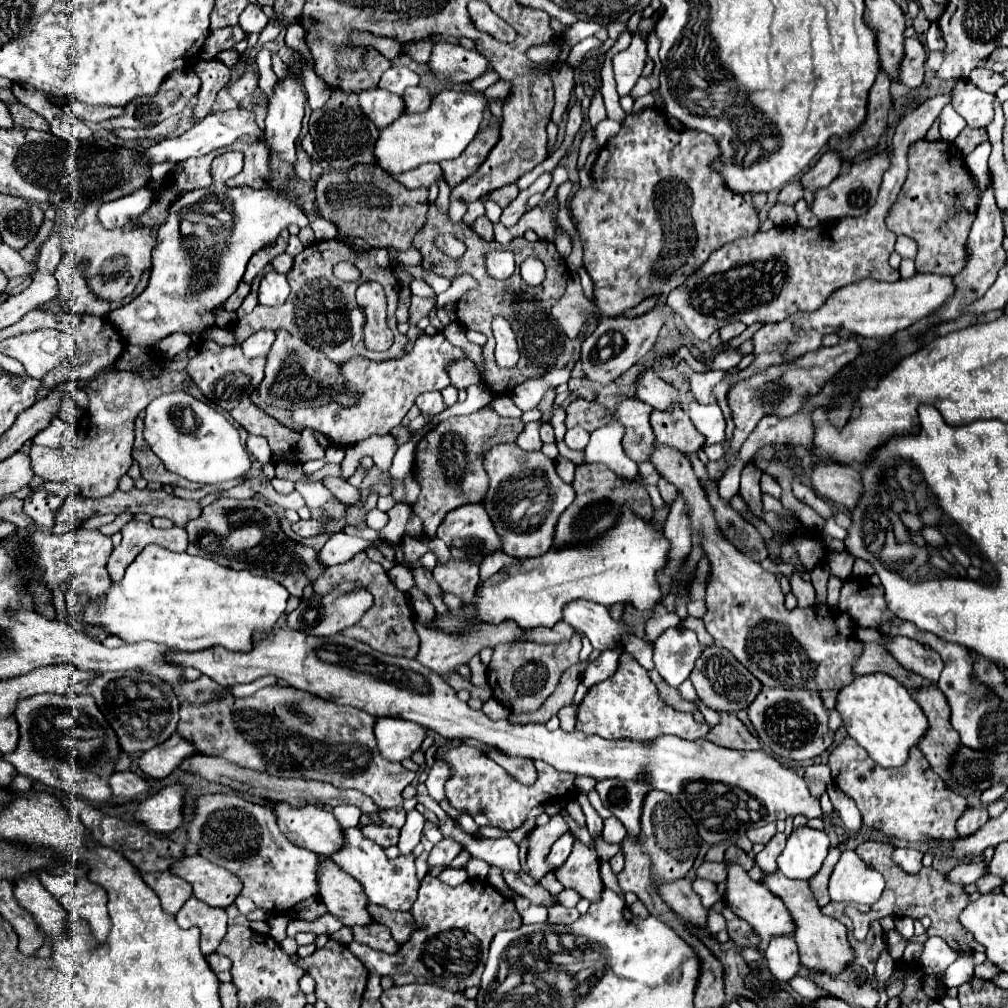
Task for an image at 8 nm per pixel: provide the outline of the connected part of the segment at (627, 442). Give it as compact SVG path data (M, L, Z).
M626 397L614 411L614 419L624 425L624 453L636 463L648 461L648 451L654 447L654 433L648 421L650 411L652 407L636 397Z

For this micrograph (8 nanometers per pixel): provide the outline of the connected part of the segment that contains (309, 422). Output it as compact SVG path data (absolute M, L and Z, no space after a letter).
M443 332L433 336L422 335L416 339L410 353L396 361L376 363L366 357L356 357L340 365L340 375L344 377L344 389L350 391L356 399L354 405L344 407L340 403L328 403L314 409L298 409L292 413L292 421L298 429L316 429L330 439L336 447L350 447L370 435L390 433L408 409L414 405L414 399L426 391L440 391L450 385L446 365L464 357L464 351L447 341Z

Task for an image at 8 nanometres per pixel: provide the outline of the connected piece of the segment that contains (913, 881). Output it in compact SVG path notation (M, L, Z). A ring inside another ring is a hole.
M864 841L856 847L856 853L860 855L860 859L872 869L876 869L878 873L882 873L882 877L886 879L886 889L882 897L876 901L876 905L870 907L870 913L868 913L870 919L882 919L886 915L890 917L908 915L912 919L920 919L922 915L928 915L932 919L932 925L928 929L930 937L932 935L942 937L954 951L958 951L956 945L962 945L960 951L974 951L974 949L984 951L984 947L974 941L972 933L968 933L958 921L960 911L964 909L964 905L968 905L968 895L962 891L962 885L948 883L944 875L932 867L922 867L922 871L916 875L904 873L898 865L894 865L892 851L894 851L894 845L886 841Z

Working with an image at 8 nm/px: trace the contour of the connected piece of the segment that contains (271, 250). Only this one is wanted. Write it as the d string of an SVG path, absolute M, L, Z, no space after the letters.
M282 231L274 245L268 245L268 247L260 249L260 251L250 259L250 263L248 263L248 267L246 267L246 273L244 273L244 281L246 281L246 283L252 283L252 279L254 279L274 257L278 257L278 255L282 255L282 253L286 251L286 247L288 247L288 237L290 237L290 233L288 233L288 231Z

